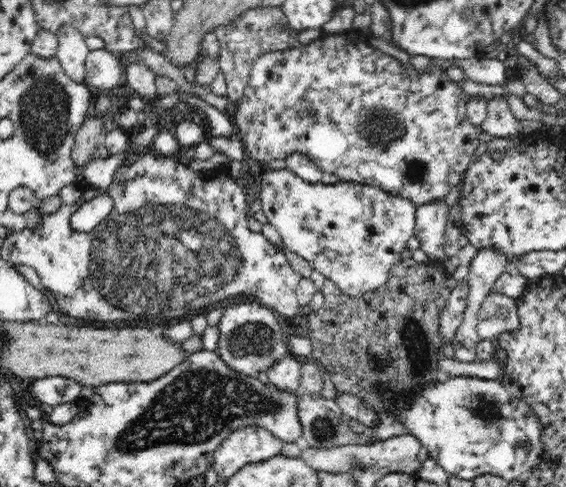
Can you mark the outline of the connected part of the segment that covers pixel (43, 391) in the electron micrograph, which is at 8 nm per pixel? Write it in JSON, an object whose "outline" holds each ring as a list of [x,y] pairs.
{"outline":[[[50,376],[42,379],[35,379],[27,386],[27,393],[39,404],[57,406],[63,403],[76,402],[80,400],[81,387],[74,380]]]}

